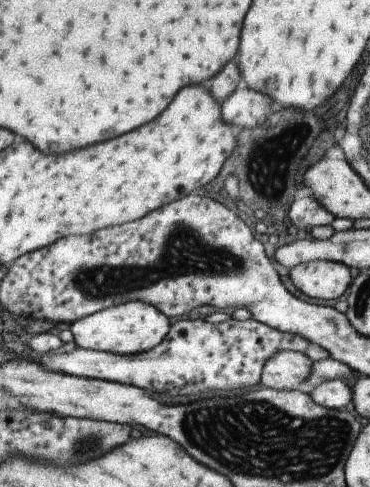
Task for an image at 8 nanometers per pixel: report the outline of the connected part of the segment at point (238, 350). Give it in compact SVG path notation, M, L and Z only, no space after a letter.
M201 317L175 321L169 325L168 333L158 345L138 354L118 355L74 348L67 353L58 351L38 355L34 361L48 371L133 385L142 391L165 392L172 397L186 397L208 390L254 387L260 382L264 361L272 357L274 351L304 354L308 346L306 339L270 329L256 319L240 321L228 318L210 324Z

